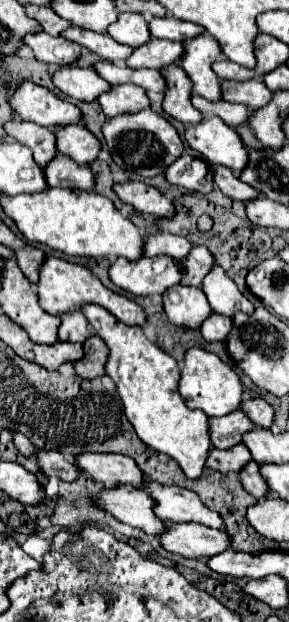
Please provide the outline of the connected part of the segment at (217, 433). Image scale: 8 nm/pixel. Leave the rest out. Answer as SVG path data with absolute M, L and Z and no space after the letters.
M241 410L221 418L209 418L209 438L215 448L231 448L233 444L239 444L243 432L249 432L251 428L251 420Z

